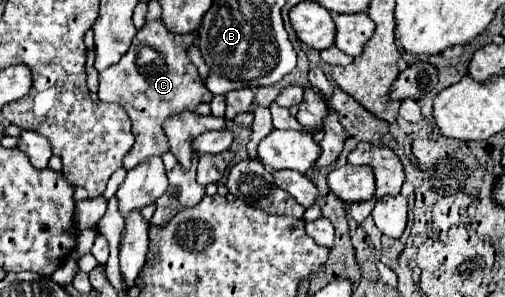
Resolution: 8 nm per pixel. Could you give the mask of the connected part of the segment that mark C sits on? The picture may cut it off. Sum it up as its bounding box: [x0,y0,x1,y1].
[99,22,213,170]

